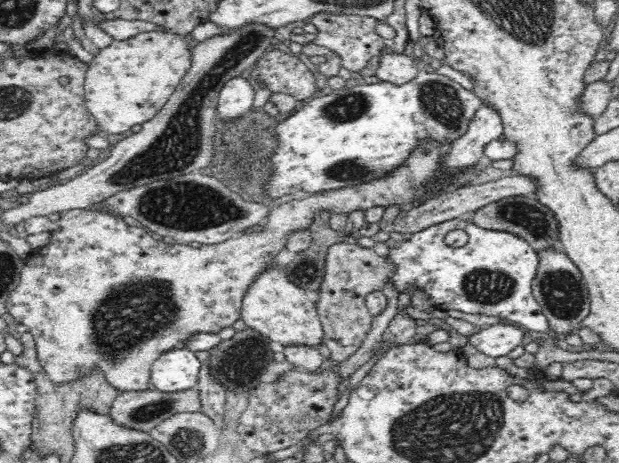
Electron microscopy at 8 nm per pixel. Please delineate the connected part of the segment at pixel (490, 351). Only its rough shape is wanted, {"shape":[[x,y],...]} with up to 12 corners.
{"shape":[[495,323],[468,337],[487,357],[523,344],[517,325]]}

